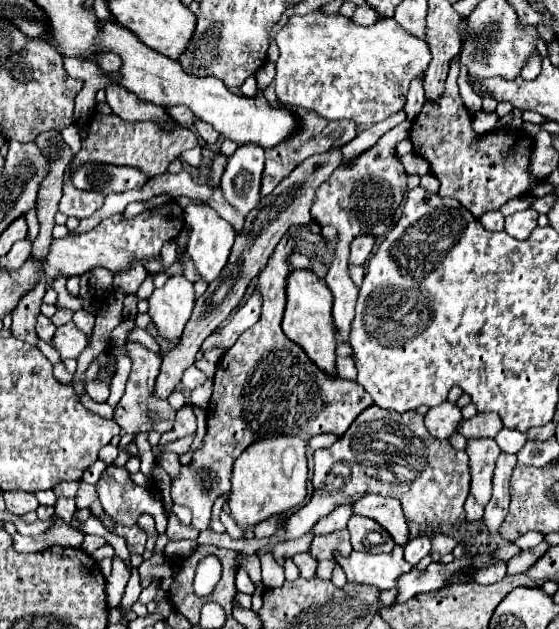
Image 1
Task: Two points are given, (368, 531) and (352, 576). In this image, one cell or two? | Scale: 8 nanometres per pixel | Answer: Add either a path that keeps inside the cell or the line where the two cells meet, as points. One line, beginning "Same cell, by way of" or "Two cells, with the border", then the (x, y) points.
Two cells, with the border (353, 550), (375, 555), (382, 553), (391, 553), (396, 545)

